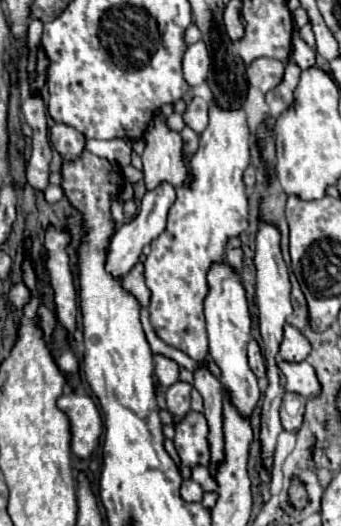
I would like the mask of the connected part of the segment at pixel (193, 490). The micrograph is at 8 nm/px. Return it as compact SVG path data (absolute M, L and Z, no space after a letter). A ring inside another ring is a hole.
M183 480L181 484L181 498L187 502L201 502L203 488L193 480Z

